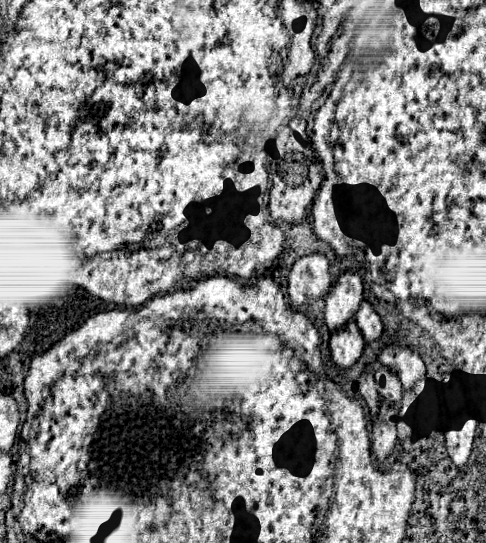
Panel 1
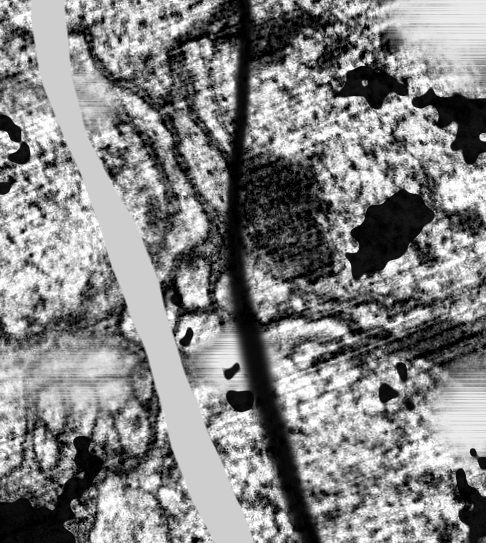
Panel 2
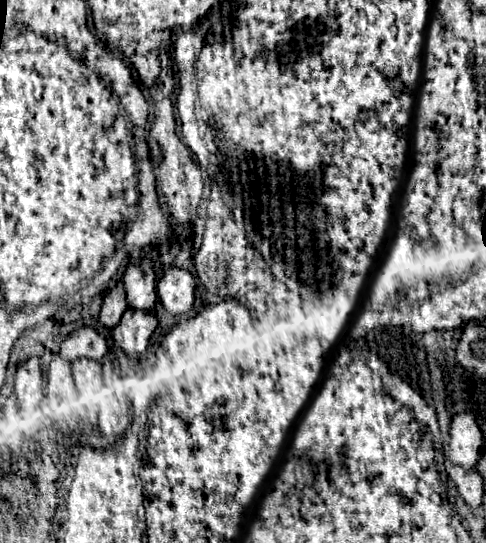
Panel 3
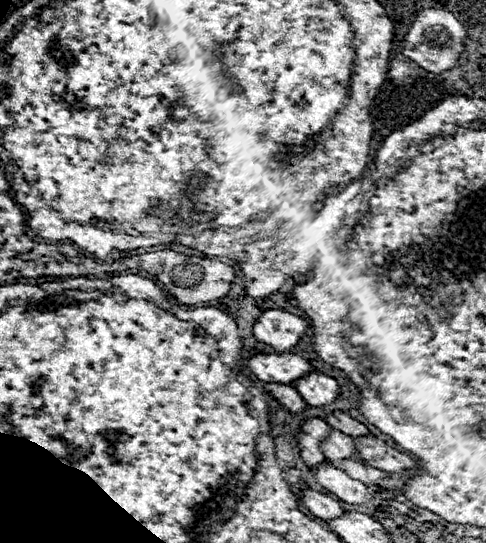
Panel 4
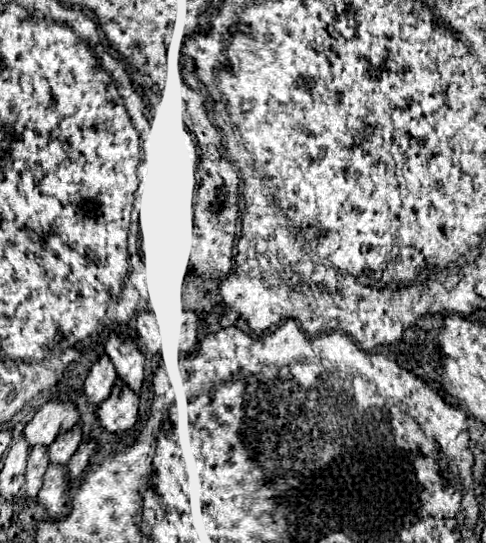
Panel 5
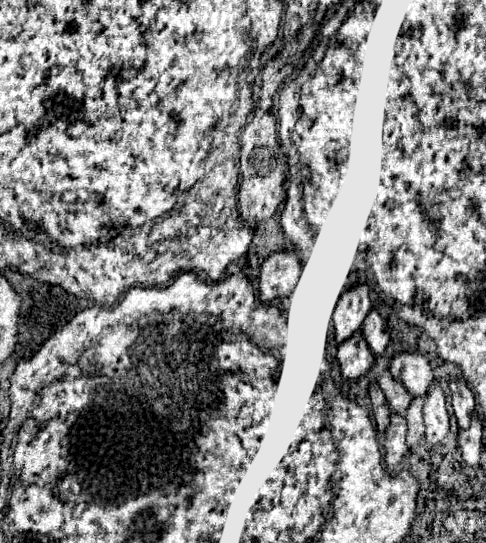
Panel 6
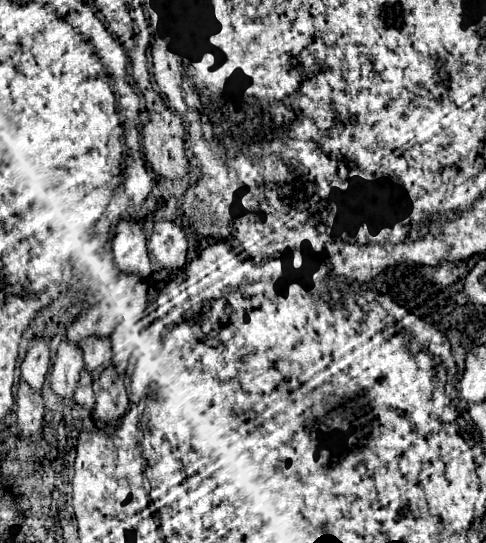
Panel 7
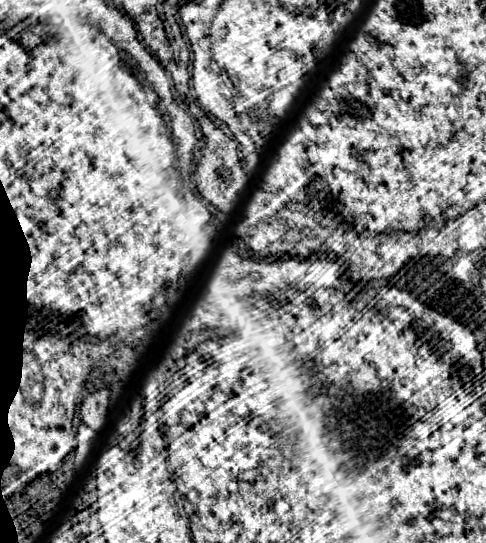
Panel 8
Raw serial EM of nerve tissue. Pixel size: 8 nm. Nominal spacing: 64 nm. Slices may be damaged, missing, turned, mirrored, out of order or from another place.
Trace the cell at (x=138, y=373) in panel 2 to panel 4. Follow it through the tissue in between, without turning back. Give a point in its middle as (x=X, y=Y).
(x=340, y=420)

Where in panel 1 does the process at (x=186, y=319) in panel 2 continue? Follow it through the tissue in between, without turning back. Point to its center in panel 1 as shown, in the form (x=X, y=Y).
(x=347, y=347)

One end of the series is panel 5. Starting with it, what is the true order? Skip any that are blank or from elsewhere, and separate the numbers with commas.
5, 6, 1, 4, 8, 7, 3, 2

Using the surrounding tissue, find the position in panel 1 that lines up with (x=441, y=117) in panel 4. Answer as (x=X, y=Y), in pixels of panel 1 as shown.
(x=58, y=352)

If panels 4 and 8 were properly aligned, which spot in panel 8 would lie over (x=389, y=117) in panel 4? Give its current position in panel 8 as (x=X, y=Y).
(x=417, y=282)

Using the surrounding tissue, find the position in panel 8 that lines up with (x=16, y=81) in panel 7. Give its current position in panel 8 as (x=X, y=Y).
(x=72, y=121)

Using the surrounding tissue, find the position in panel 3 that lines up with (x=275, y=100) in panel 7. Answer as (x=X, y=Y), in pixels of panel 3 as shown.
(x=304, y=169)

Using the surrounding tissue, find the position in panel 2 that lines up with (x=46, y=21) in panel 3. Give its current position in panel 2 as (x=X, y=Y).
(x=21, y=61)

